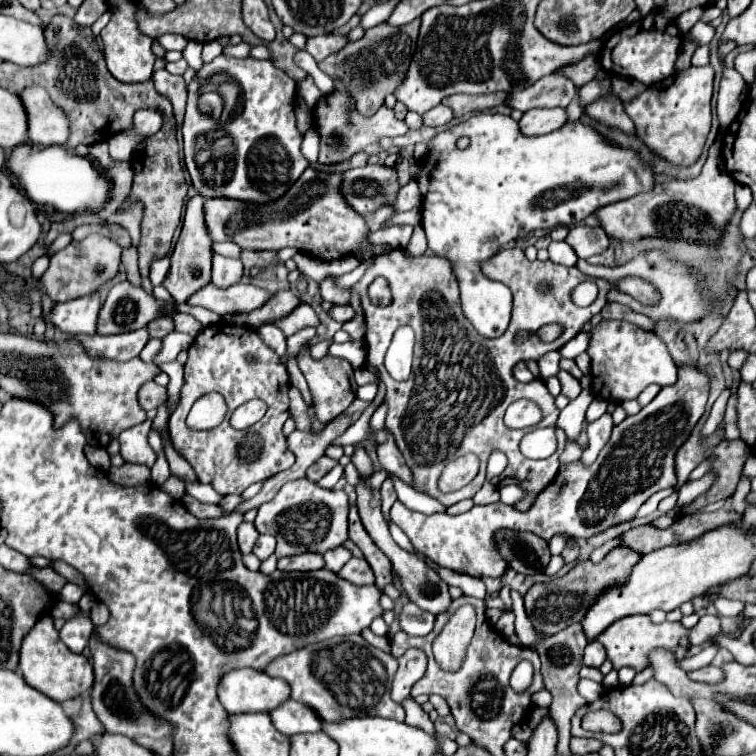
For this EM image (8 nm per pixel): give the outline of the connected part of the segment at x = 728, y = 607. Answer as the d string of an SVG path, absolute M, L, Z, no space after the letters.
M722 595L714 597L712 603L720 615L738 615L744 609L744 605L740 601L728 601L728 599L722 599Z

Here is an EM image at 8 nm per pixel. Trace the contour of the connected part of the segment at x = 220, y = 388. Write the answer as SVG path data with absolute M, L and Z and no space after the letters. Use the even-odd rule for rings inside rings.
M218 323L206 327L190 345L188 361L184 365L184 385L180 391L180 405L170 417L172 439L180 441L174 445L176 451L194 467L202 483L210 483L220 495L236 493L240 495L246 487L256 481L264 481L278 471L294 465L294 453L288 449L288 441L282 433L288 413L288 389L290 377L282 359L272 351L260 335L246 327L232 327L228 323ZM248 355L258 355L258 363L248 363ZM204 393L220 393L228 403L228 415L232 415L240 405L250 399L262 399L268 405L266 415L248 429L234 429L230 419L212 431L192 431L186 427L186 415L194 401Z

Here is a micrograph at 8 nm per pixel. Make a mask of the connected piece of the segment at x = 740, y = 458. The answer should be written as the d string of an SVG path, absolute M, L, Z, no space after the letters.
M736 439L736 441L722 441L716 449L714 449L714 455L718 457L712 465L712 471L718 475L716 483L712 485L712 489L704 495L700 495L690 507L684 509L684 513L694 513L696 509L708 505L708 503L714 503L714 501L720 501L720 499L726 499L730 497L734 491L736 491L736 485L740 481L740 473L742 473L742 467L750 455L750 447Z

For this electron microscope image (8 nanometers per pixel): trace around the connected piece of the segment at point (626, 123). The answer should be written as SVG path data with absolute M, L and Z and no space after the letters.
M614 93L604 95L604 99L596 99L594 103L590 103L590 109L586 109L586 111L592 119L598 119L604 125L620 127L626 133L634 133L634 123L632 123L632 119L628 119L620 97Z

